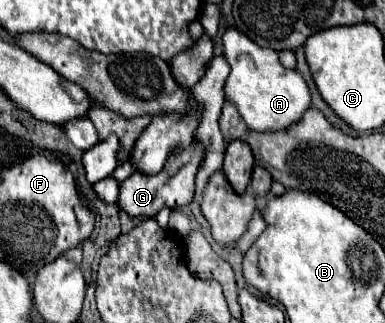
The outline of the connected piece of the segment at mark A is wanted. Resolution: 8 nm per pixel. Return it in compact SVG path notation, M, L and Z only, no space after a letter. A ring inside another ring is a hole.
M228 28L222 36L222 54L230 64L230 76L224 84L226 102L236 104L242 120L248 128L256 132L284 130L308 110L310 106L310 90L302 76L294 70L284 68L278 62L278 52L270 48L260 48L242 32Z

